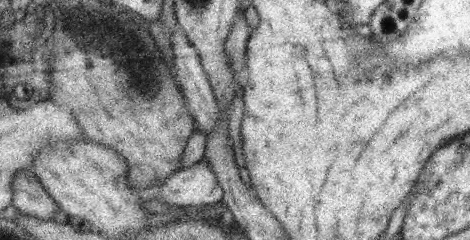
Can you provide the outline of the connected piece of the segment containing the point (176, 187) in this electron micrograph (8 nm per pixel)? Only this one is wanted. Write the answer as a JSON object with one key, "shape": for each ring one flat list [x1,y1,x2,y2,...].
{"shape":[[205,160,177,170,161,184,153,184,141,190,131,186,131,191,135,191,143,201,156,199,170,206,189,209,205,204,214,205,222,200,221,187]]}

